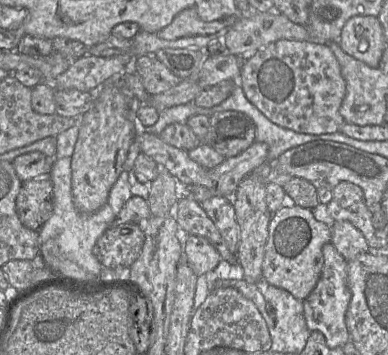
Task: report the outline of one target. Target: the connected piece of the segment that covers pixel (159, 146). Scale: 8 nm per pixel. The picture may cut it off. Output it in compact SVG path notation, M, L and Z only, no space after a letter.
M137 133L134 141L138 143L143 154L153 159L183 184L214 188L208 169L191 160L187 151L168 145L159 136L151 133Z

